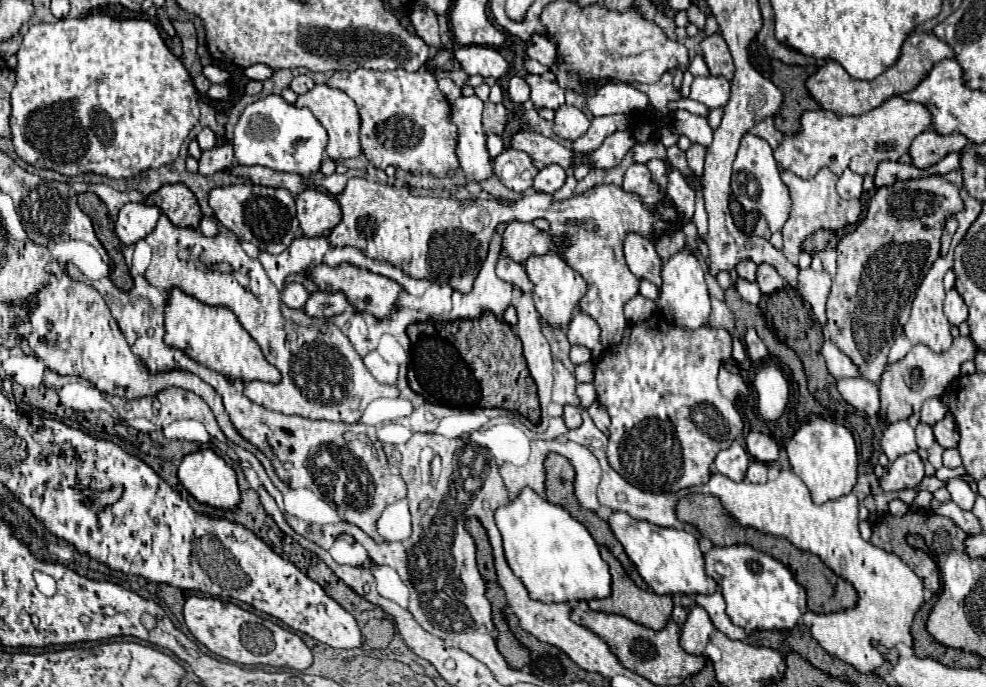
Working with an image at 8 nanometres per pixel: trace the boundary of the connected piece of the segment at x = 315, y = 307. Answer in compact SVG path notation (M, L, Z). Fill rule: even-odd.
M316 291L310 295L310 299L304 305L306 315L310 317L334 317L344 313L348 307L348 299L344 293L328 293L328 291Z

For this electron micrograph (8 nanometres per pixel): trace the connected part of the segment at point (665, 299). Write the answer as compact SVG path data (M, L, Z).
M678 251L664 263L658 305L666 313L666 317L678 327L698 329L698 327L708 325L708 321L710 321L710 297L708 297L708 289L706 289L706 281L704 281L704 271L692 253Z

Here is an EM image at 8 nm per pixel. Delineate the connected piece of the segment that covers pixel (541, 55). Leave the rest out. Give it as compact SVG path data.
M532 37L528 41L526 53L530 59L536 59L546 67L550 67L556 59L556 47L550 41L546 41L546 37Z

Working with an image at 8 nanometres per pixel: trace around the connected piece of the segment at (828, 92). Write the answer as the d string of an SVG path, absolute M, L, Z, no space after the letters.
M910 33L902 45L902 53L900 53L898 61L892 67L888 67L882 75L878 75L876 79L872 79L872 81L854 79L844 71L844 67L840 63L828 61L824 67L820 67L814 75L808 77L806 87L822 109L828 109L838 117L842 117L842 115L864 115L864 113L872 111L874 107L878 107L882 101L886 101L894 95L912 91L920 83L920 79L930 71L930 67L934 63L938 63L942 59L950 59L950 57L954 57L952 49L944 41L940 41L936 35Z

